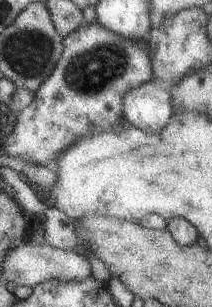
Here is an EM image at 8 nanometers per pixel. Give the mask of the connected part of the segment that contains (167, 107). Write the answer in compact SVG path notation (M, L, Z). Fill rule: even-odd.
M153 81L127 91L122 105L123 117L144 133L158 133L174 113L171 95Z

